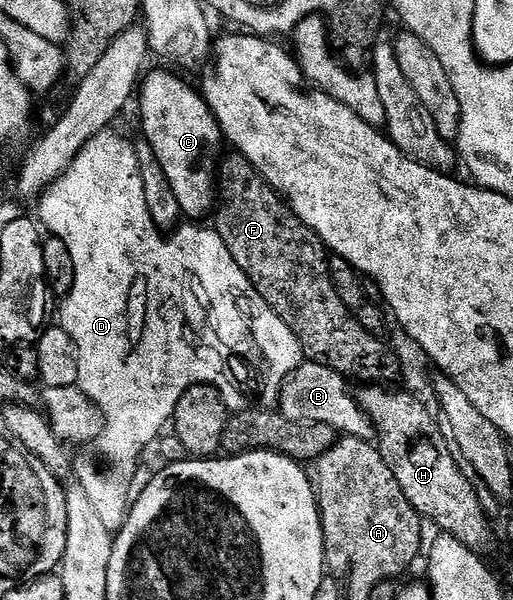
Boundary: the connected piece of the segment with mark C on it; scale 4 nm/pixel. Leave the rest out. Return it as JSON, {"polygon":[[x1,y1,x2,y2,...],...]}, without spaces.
{"polygon":[[158,69,155,73,147,72,140,82,140,92,136,97,136,105,142,112,141,136,152,147,156,159,160,159,160,167,164,167,164,175,168,175,168,183,172,183,172,191,176,191,176,200,179,201,183,218,206,219,216,209,216,174,220,168,218,152,224,146,222,128,214,118,214,113,208,107,206,98,197,88,194,89,182,77,174,73,165,73]]}

